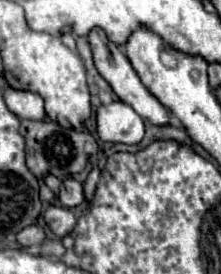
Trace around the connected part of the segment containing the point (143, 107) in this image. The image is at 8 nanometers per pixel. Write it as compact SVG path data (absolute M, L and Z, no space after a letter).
M94 29L94 33L90 33L88 37L90 45L92 45L92 53L94 53L94 63L98 73L110 83L112 91L124 101L128 103L144 121L150 121L152 125L170 125L170 115L168 109L142 85L140 77L136 75L136 71L132 69L128 57L124 55L124 51L118 45L110 45L110 41L106 41L106 35L100 29Z

